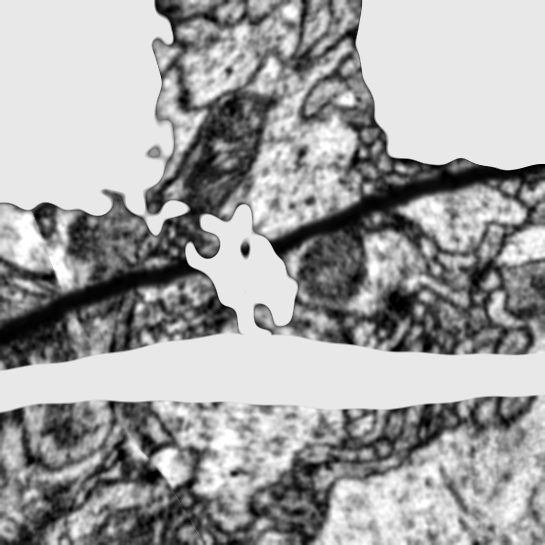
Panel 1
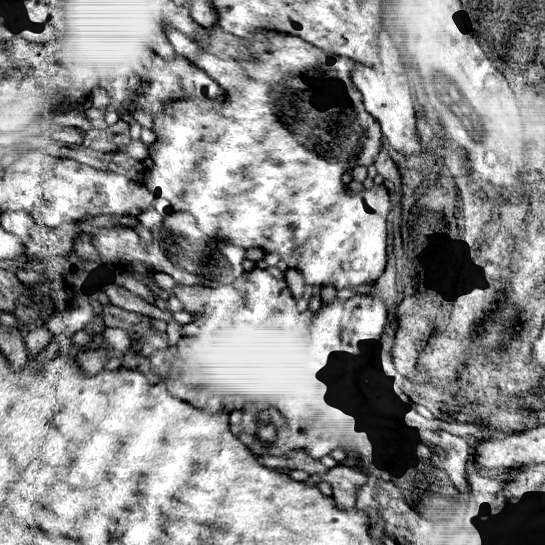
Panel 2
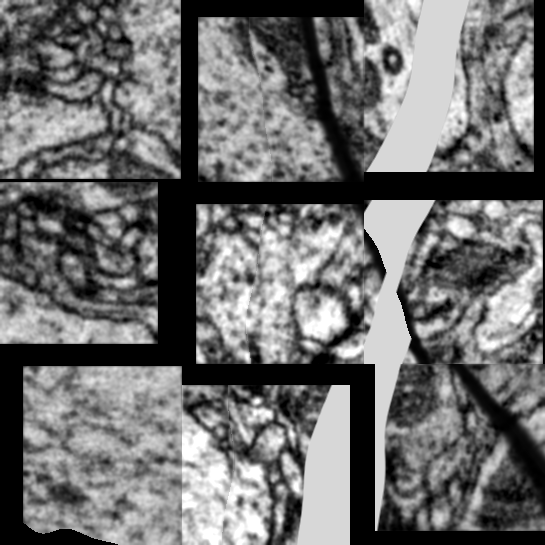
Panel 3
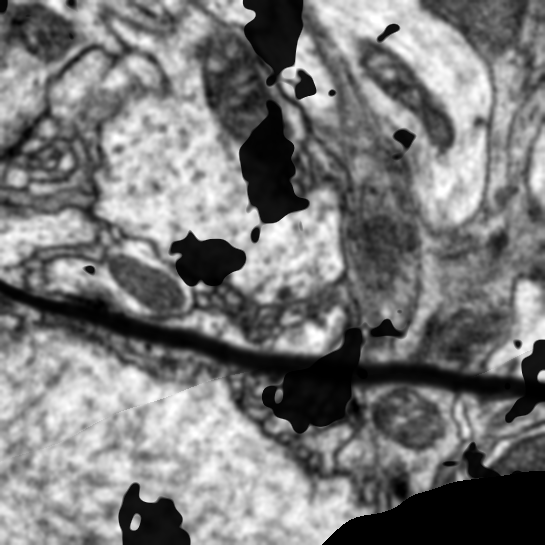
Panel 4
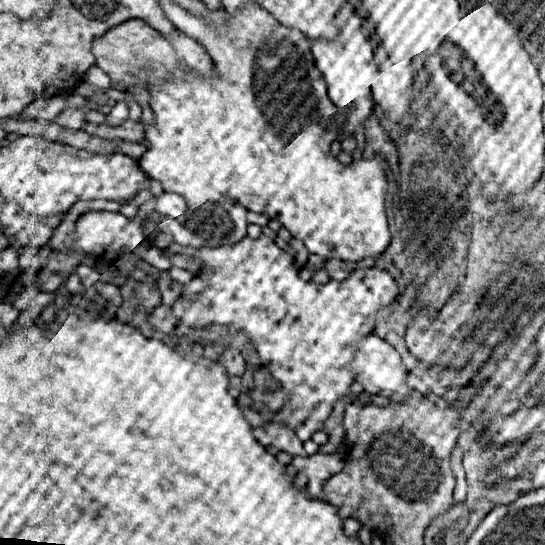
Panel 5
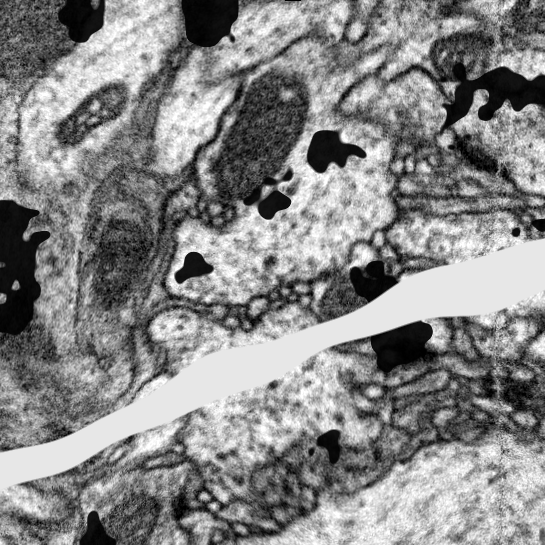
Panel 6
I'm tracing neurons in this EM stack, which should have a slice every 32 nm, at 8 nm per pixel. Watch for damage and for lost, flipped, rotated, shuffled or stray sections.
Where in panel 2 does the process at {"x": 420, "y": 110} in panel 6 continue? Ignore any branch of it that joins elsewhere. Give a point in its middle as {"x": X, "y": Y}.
{"x": 135, "y": 80}

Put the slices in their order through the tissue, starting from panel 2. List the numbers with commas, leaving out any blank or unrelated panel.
2, 6, 5, 4, 1, 3

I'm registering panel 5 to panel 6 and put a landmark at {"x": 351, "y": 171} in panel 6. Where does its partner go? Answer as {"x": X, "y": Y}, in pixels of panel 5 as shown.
{"x": 198, "y": 134}

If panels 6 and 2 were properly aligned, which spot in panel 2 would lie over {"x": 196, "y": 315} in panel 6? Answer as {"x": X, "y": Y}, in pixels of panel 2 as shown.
{"x": 347, "y": 304}

